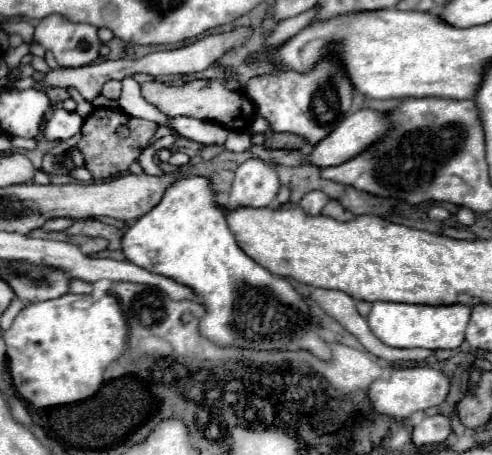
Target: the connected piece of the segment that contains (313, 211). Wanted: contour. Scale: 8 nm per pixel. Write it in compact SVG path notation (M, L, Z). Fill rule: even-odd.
M310 191L310 193L306 193L304 197L302 197L302 201L300 201L300 207L304 209L304 213L306 215L320 215L320 211L322 211L322 207L326 205L326 201L328 201L328 197L324 195L324 193L320 193L320 191Z

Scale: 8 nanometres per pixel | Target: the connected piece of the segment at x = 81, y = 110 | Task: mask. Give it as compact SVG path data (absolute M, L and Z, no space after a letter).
M68 89L68 93L70 93L70 97L78 103L76 113L78 113L80 117L84 117L84 119L86 119L86 117L92 113L92 109L94 109L94 107L92 107L92 103L88 103L88 101L86 101L86 99L76 91L76 89Z

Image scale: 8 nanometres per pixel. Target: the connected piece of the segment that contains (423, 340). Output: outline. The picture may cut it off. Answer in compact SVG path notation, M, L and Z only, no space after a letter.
M376 301L368 315L368 325L372 333L388 347L424 347L424 349L456 349L464 341L464 331L470 321L468 305L408 305L408 303L390 303Z

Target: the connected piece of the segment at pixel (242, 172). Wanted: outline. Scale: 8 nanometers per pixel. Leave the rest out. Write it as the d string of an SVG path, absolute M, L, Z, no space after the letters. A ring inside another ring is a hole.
M248 159L236 169L226 209L236 211L240 207L272 207L278 189L280 181L274 169L260 159Z

